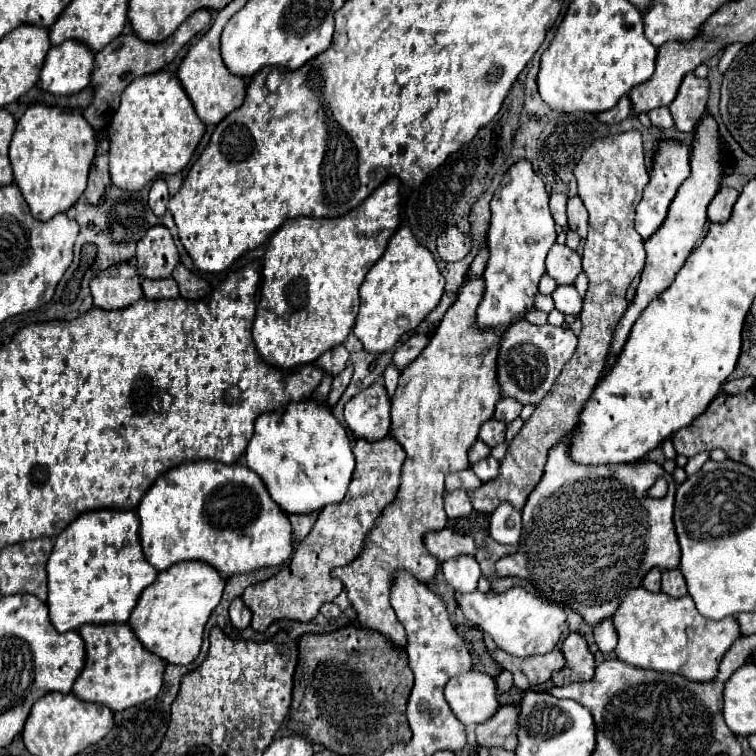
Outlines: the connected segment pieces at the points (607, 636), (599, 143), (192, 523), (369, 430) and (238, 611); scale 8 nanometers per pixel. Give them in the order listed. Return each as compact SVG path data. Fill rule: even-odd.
M605 619L595 627L595 643L597 643L601 653L611 653L615 649L617 633L615 633L611 619Z
M627 131L621 135L597 139L583 153L573 171L579 185L579 197L589 211L589 235L583 245L583 271L589 279L589 289L579 313L579 319L583 323L579 345L555 379L547 397L535 407L531 419L523 425L523 429L509 445L509 451L501 461L501 475L489 483L483 483L483 491L487 491L487 495L469 491L473 507L479 513L493 513L501 503L511 503L515 509L521 509L525 505L529 491L533 491L533 487L537 487L537 483L541 481L543 467L547 463L547 451L577 425L581 409L585 407L601 377L613 331L627 309L627 287L645 265L643 239L633 227L635 207L643 197L645 185L649 183L641 133Z
M193 461L193 463L183 463L179 467L173 467L169 469L167 475L159 477L153 487L149 487L149 491L145 493L145 497L141 499L139 507L137 507L137 515L141 519L141 545L143 545L143 553L147 557L147 561L157 569L157 571L163 571L179 561L189 561L189 559L199 559L199 561L205 561L209 565L213 565L225 579L231 577L231 575L237 575L237 573L247 573L247 571L253 571L253 569L263 569L263 567L275 567L275 565L281 565L285 563L289 557L291 557L291 551L293 551L293 527L289 523L289 517L285 511L281 511L281 507L277 507L277 503L273 503L263 479L259 475L255 475L245 463L233 463L233 465L223 465L223 463L215 463L215 461Z
M375 383L367 387L361 395L353 397L345 405L345 421L355 437L365 437L369 441L383 439L391 431L391 401L385 395L385 387ZM367 397L377 397L379 405L369 407Z
M237 597L237 599L231 601L229 617L231 617L231 623L233 623L237 629L245 629L245 627L251 623L251 611L249 611L249 607L241 601L241 597Z

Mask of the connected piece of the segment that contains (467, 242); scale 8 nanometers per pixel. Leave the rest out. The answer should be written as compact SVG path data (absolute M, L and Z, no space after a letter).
M453 225L445 229L441 237L437 237L437 251L445 261L459 261L471 251L471 235Z

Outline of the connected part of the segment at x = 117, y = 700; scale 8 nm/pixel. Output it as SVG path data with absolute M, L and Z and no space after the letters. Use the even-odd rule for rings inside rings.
M129 623L83 625L79 635L87 645L87 659L81 675L73 685L73 695L83 701L101 703L111 711L123 711L157 697L163 687L163 671L167 663L155 653L147 651L141 641L137 641L137 635Z

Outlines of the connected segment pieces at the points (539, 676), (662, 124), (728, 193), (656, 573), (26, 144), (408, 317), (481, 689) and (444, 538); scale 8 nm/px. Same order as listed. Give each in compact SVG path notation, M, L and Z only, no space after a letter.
M483 633L483 641L487 645L487 651L489 655L503 667L503 669L509 669L513 673L513 679L515 679L515 687L521 689L521 691L527 691L539 683L545 683L553 671L557 669L563 669L565 667L565 659L561 655L559 649L553 649L545 655L535 655L535 657L513 657L505 651L501 651L499 647L495 647L493 639Z
M667 107L653 109L653 111L649 113L649 117L651 117L651 123L653 123L655 127L659 127L659 129L673 129L673 127L675 127L673 117L671 117L671 113L669 113Z
M721 187L717 191L717 195L713 197L713 201L709 203L709 209L707 209L709 221L713 221L713 223L727 221L731 217L731 209L733 209L737 197L739 197L739 193L733 187Z
M651 569L651 571L645 575L645 579L643 579L643 587L645 587L647 591L651 591L651 593L661 591L661 571L659 571L659 569Z
M31 105L17 123L9 147L15 183L19 185L31 215L49 221L53 215L67 211L85 191L87 175L97 151L95 131L79 109Z
M403 223L397 235L389 241L379 263L367 273L361 285L361 307L355 319L353 333L369 353L389 351L403 333L413 331L443 297L445 277L441 275L433 253L417 243L409 227Z
M467 671L449 679L445 699L463 725L483 723L499 707L495 679L479 671Z
M451 529L427 533L425 547L439 561L447 561L447 559L459 557L459 555L475 555L477 553L477 543L473 537L451 533Z

